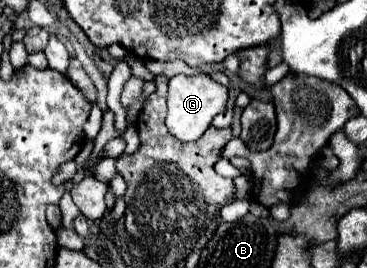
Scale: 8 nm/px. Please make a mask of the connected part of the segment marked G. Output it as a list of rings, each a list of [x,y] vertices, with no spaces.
[[[204,73],[194,75],[194,77],[176,75],[168,83],[166,127],[180,141],[198,141],[202,133],[208,129],[208,125],[212,123],[212,119],[226,109],[226,103],[228,103],[228,89],[212,81],[208,75]]]

